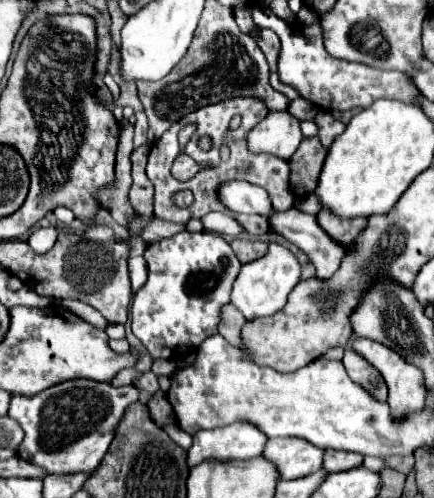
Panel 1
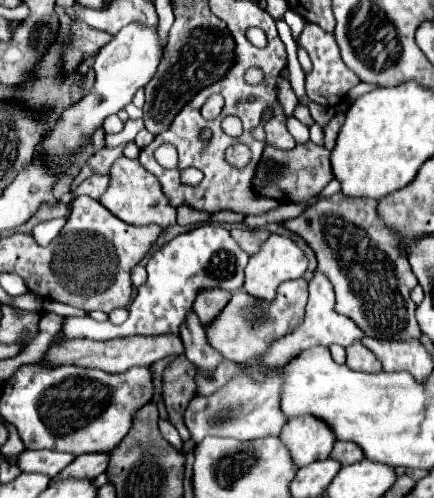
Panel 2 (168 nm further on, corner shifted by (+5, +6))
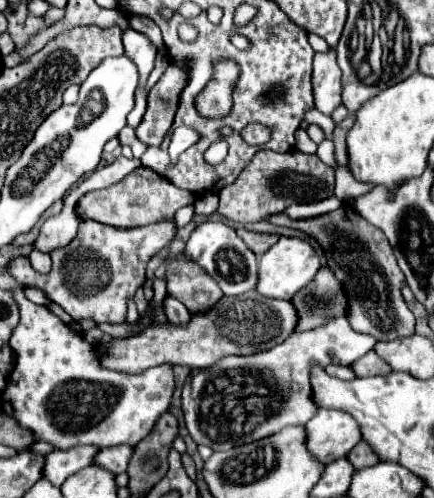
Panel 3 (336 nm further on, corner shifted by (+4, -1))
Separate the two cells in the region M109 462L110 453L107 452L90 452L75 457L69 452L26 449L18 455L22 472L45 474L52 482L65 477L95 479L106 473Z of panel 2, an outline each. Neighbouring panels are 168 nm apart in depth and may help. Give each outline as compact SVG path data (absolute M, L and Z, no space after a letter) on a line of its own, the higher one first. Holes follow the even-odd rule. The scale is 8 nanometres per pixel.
M24 450L18 455L18 465L25 473L39 473L57 477L75 460L69 452L55 452L53 450Z
M90 452L75 457L68 468L57 477L52 478L52 482L65 477L76 477L77 479L95 479L95 477L106 473L110 462L110 453Z

